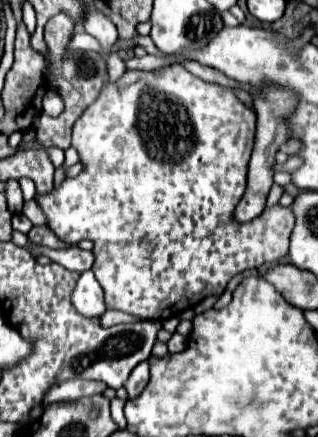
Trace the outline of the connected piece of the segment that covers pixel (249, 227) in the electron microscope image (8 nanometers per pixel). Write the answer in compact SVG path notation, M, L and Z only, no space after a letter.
M173 64L165 66L153 72L143 72L143 70L127 70L115 84L103 86L99 98L95 104L91 104L81 118L73 124L73 148L79 152L83 170L77 178L67 178L59 188L53 188L51 194L47 196L37 196L35 200L43 208L49 228L55 232L55 236L65 242L65 244L77 244L79 240L87 238L93 240L93 254L95 254L95 264L93 264L93 274L97 282L105 290L105 304L111 310L121 310L133 316L139 316L141 320L165 320L171 316L181 314L185 308L205 300L207 296L219 296L227 288L227 282L249 268L259 268L265 262L277 262L289 254L289 236L295 226L295 216L291 207L281 207L276 204L265 209L259 218L239 224L233 216L237 202L243 196L246 189L247 173L251 150L253 150L253 140L255 140L255 122L257 114L253 108L245 106L231 88L219 86L205 82L197 76L193 76L185 66Z

